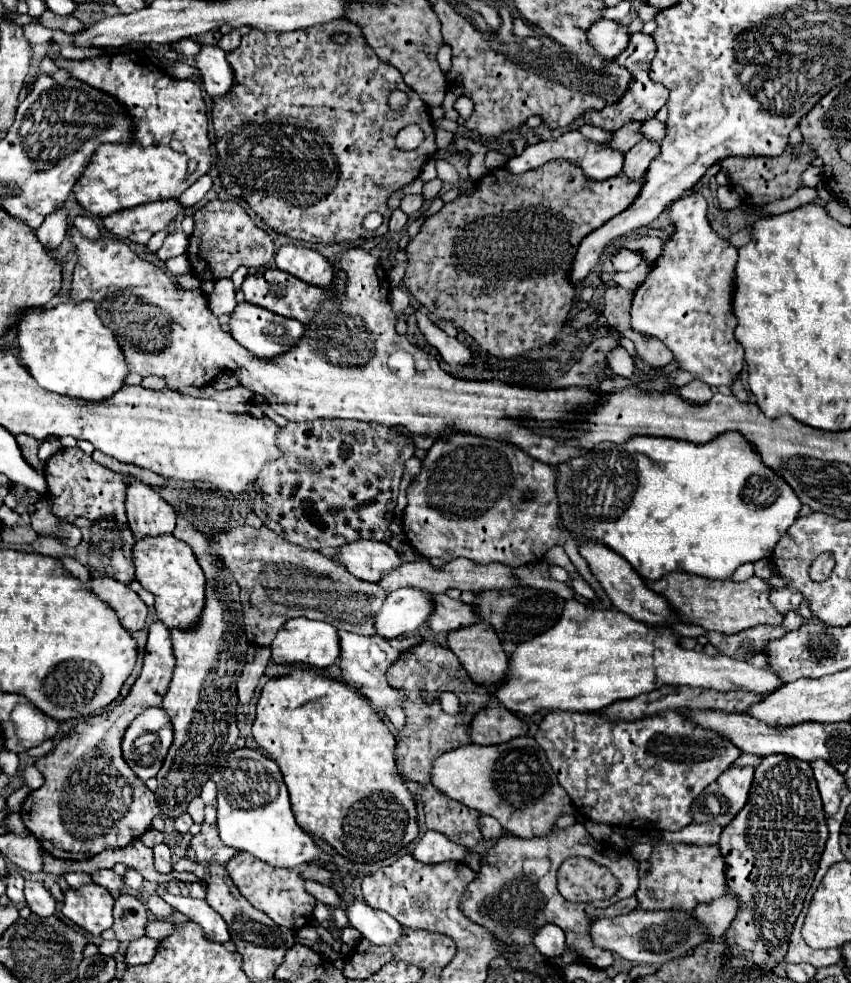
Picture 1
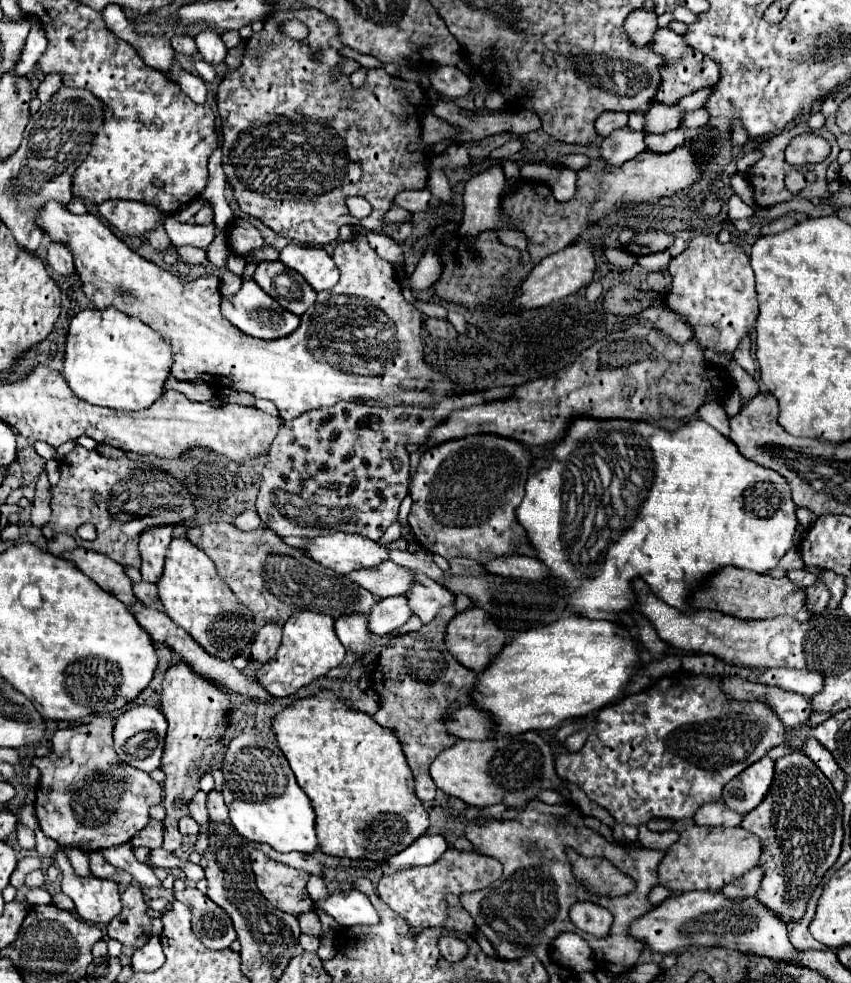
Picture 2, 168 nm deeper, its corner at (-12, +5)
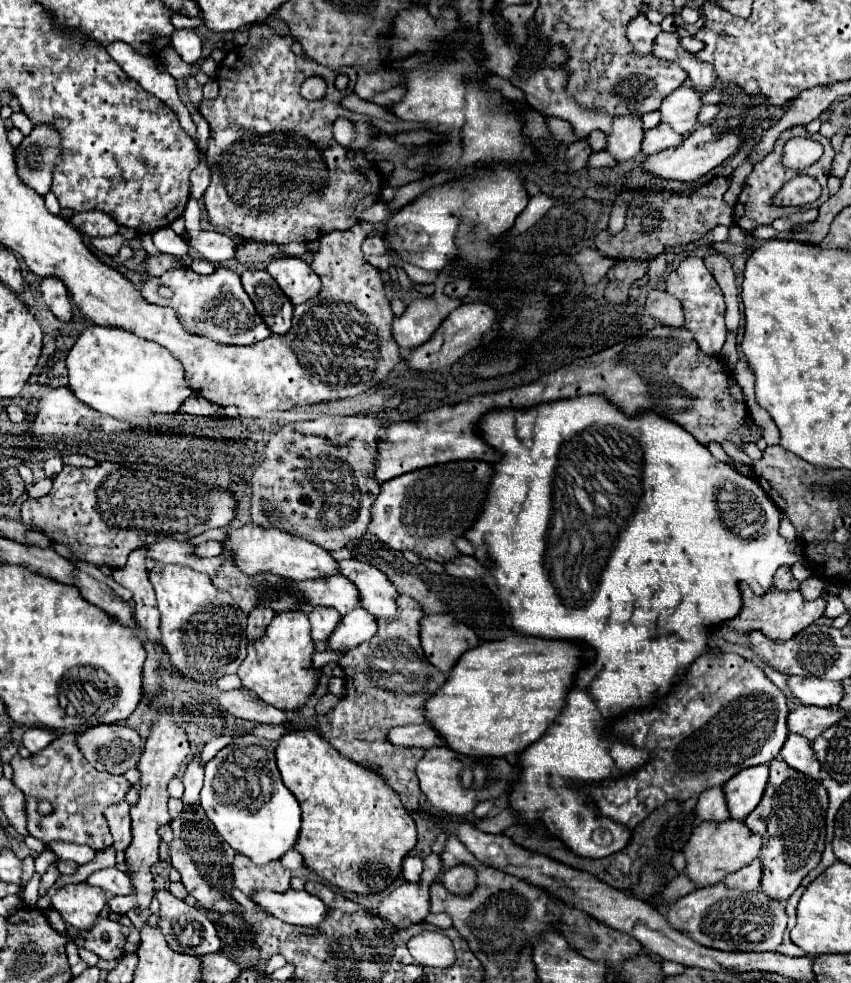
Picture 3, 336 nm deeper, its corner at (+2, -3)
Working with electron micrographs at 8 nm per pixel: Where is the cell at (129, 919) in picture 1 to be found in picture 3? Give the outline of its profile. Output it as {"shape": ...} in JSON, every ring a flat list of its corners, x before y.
{"shape":[[108,917,100,919,90,927,90,931,84,935,84,947,92,953,96,953,100,959,120,959,124,937,120,933,122,925,116,921,110,921]]}

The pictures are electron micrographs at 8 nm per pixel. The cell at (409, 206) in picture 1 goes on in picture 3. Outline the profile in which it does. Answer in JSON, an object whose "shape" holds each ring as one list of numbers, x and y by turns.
{"shape":[[378,201,376,205,372,205,370,209,364,211,364,217,360,221,364,221,364,223,380,223,380,221,386,221,388,217,390,217,390,213,386,209,386,203]]}

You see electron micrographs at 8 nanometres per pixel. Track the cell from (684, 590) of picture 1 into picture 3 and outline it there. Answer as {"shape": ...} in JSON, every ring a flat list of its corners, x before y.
{"shape":[[742,583,740,585,742,591,742,611,738,617,726,621,720,629,714,631,714,635,730,641,730,643,738,643,738,645,748,645,748,633,750,631,760,631,764,633,768,639,792,639,796,633,800,633,802,629,806,629,808,625,812,625,816,619,820,619,824,615,826,609,826,601,824,597,818,597,814,601,804,601,804,597,800,595,800,591,768,591,766,595,758,597,752,593,752,589]]}

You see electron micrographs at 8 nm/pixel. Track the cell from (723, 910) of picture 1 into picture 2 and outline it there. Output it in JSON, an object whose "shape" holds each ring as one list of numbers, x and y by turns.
{"shape":[[754,867,746,875,742,875,738,881,732,881,730,885,726,885,722,889,722,895,730,899,750,899,760,889,760,881,762,881,762,869]]}

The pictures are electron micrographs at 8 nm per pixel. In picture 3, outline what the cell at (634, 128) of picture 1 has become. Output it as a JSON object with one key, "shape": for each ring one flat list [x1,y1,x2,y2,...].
{"shape":[[684,85,662,101,662,121,666,121,676,133,688,135,696,127,696,117,702,109,702,97,696,89]]}

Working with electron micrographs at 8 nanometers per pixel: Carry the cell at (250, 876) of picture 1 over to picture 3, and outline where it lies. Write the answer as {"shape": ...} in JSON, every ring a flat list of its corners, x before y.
{"shape":[[236,855,236,861,232,863,232,877,234,885,244,891,246,895,252,895,252,891,258,889,270,889,276,893,282,893,290,887,292,873,280,865,280,861,268,863,264,867,252,865,248,857]]}

